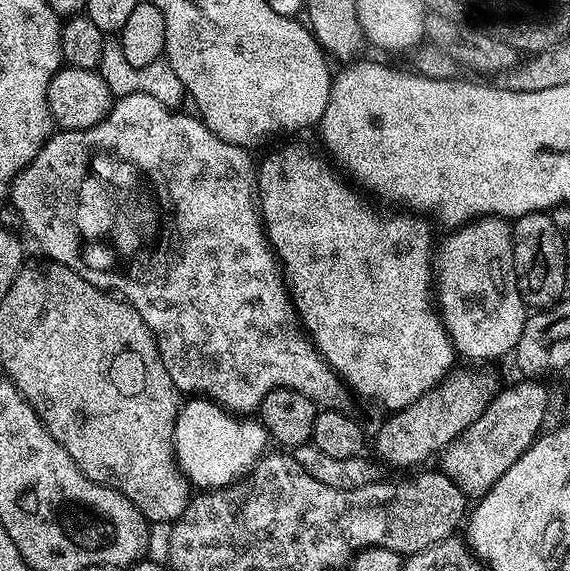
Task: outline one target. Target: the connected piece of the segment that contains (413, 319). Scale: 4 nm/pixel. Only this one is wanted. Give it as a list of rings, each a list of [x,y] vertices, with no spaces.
[[[286,145],[283,149],[268,154],[263,161],[260,161],[256,169],[256,189],[260,194],[262,222],[266,226],[270,244],[276,252],[279,262],[284,266],[284,276],[292,290],[294,308],[298,310],[298,316],[306,332],[310,334],[310,340],[317,345],[324,360],[351,390],[353,390],[352,388],[359,389],[362,393],[371,393],[372,396],[379,397],[387,405],[387,410],[406,409],[429,389],[434,389],[437,385],[442,384],[455,368],[454,340],[450,338],[450,332],[447,331],[445,320],[436,308],[435,302],[434,305],[430,302],[430,288],[434,285],[434,269],[430,266],[434,261],[434,237],[430,234],[429,223],[426,222],[429,220],[422,215],[385,217],[384,214],[377,213],[370,206],[371,198],[359,192],[353,184],[346,185],[347,178],[325,156],[323,157],[306,145]]]

